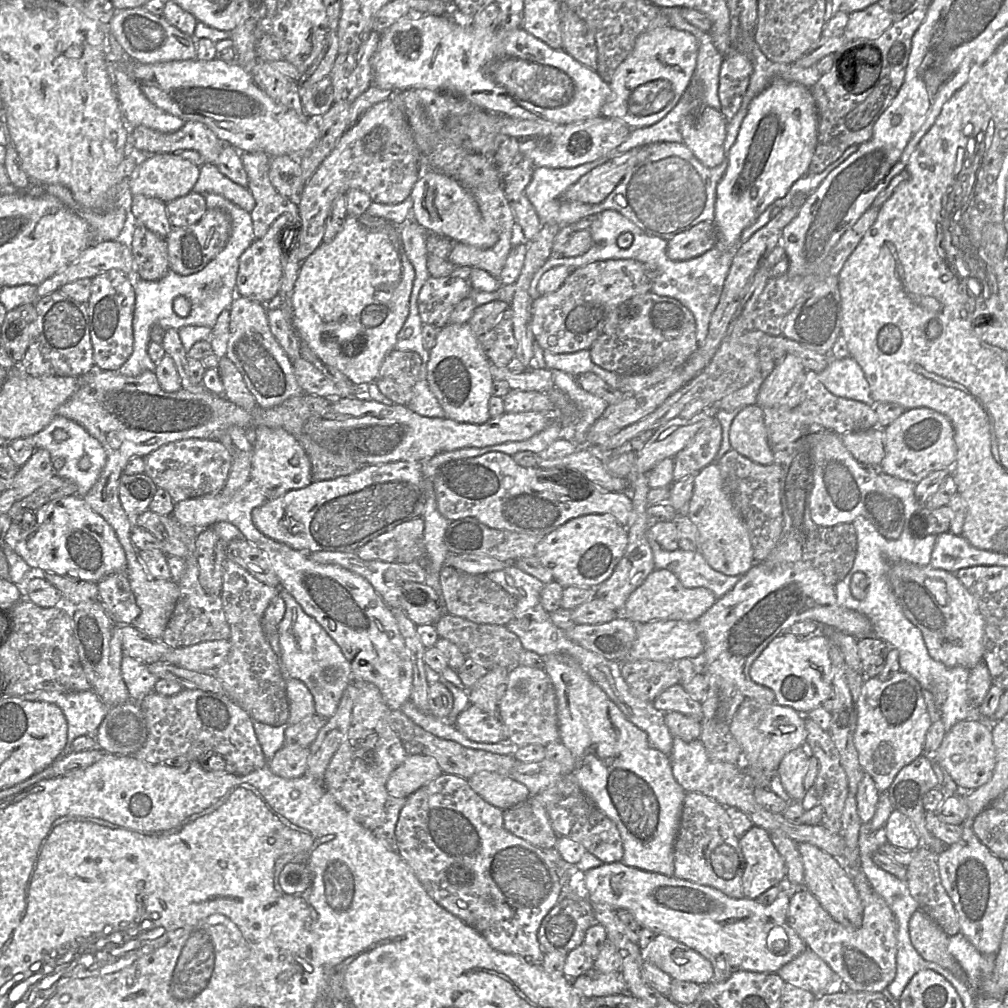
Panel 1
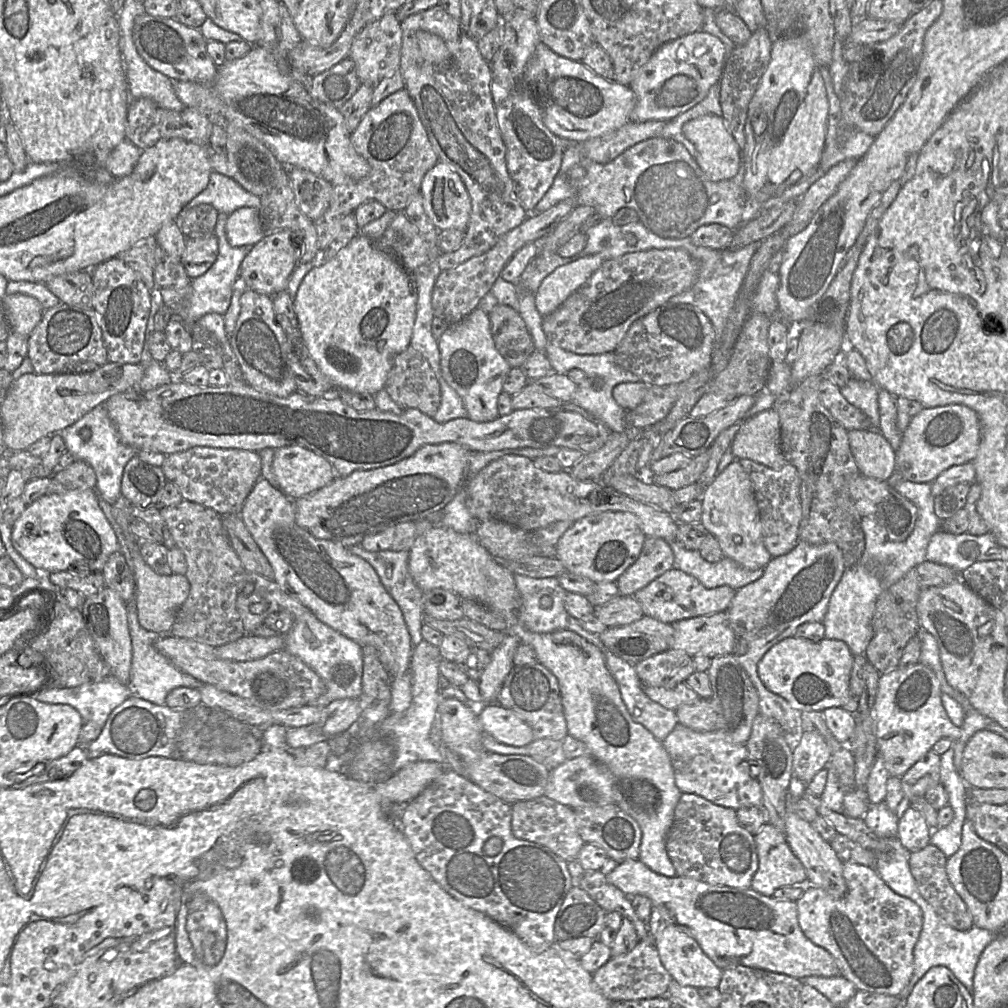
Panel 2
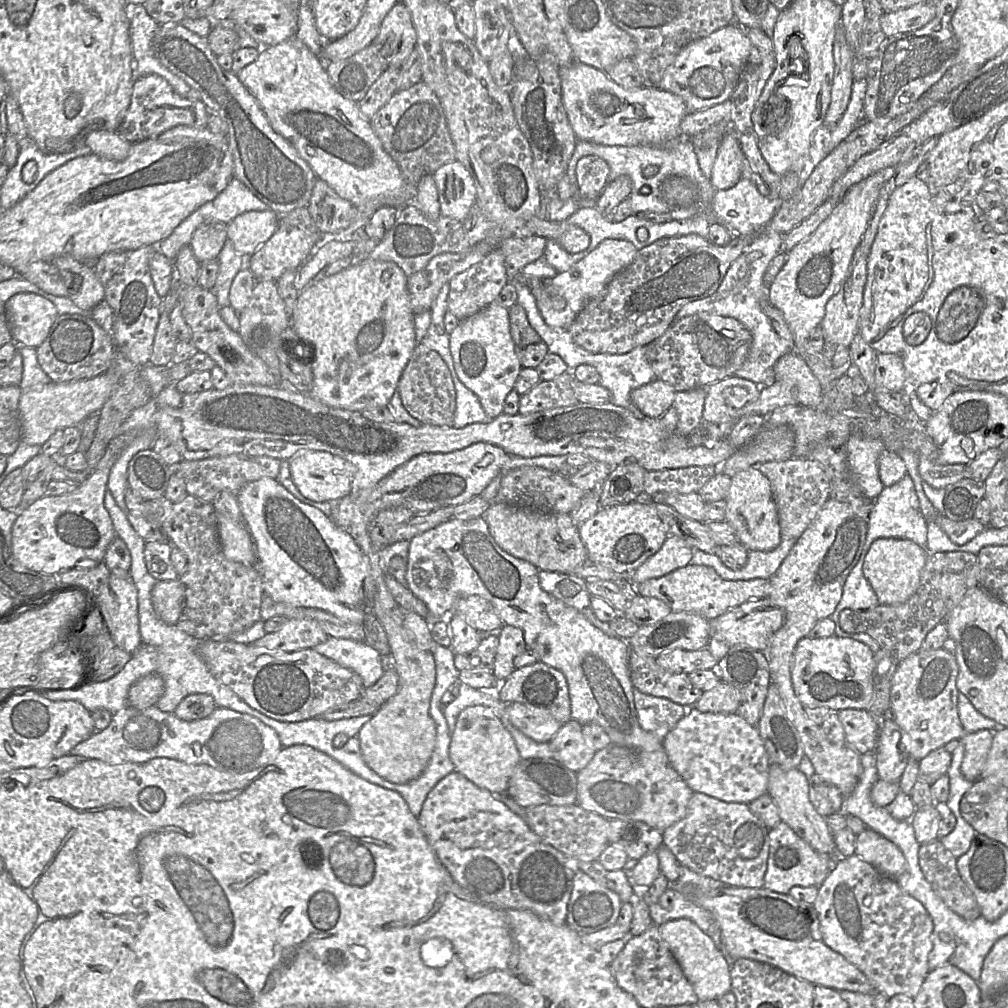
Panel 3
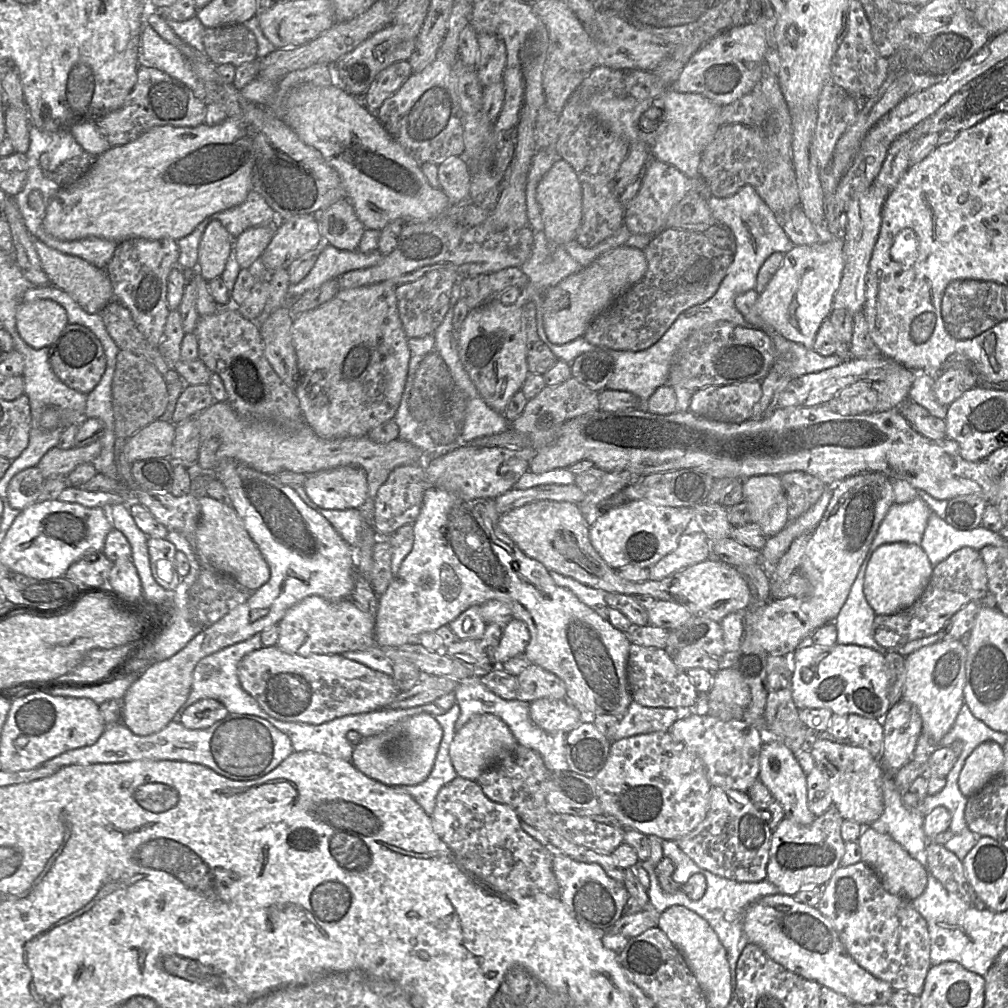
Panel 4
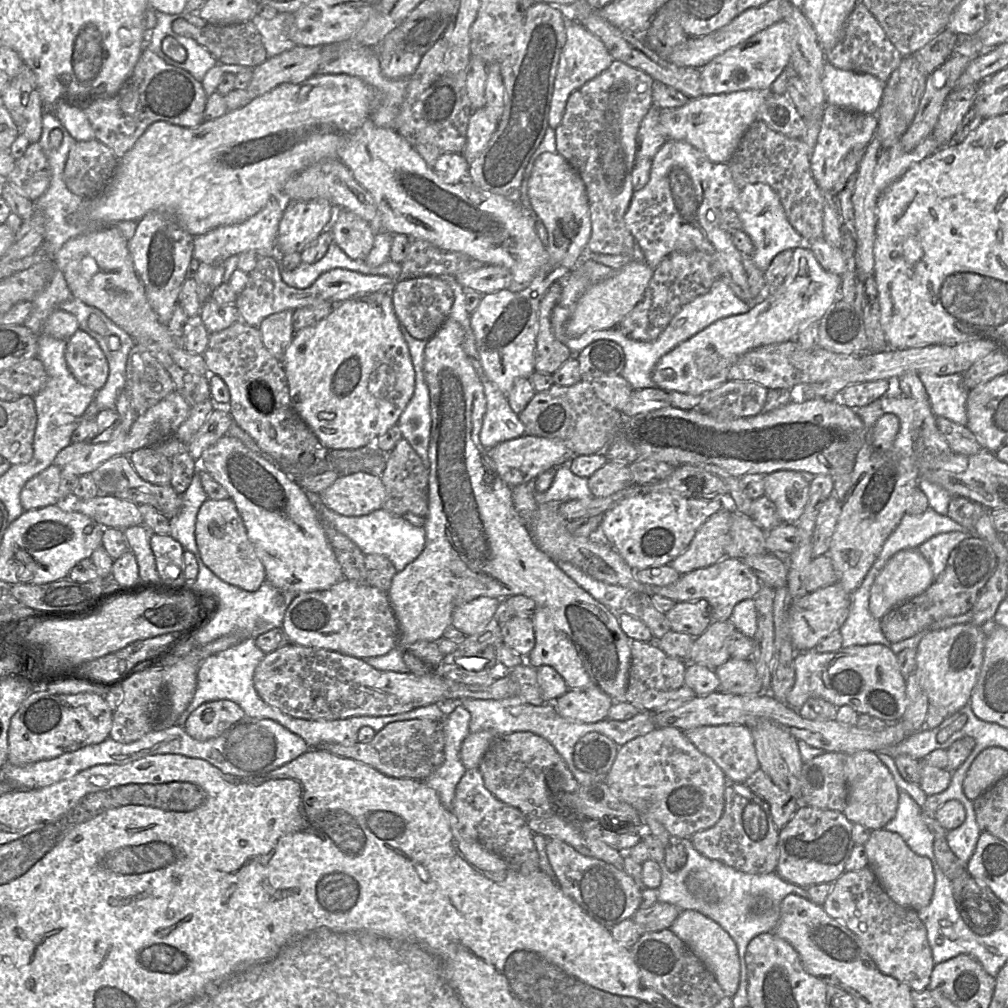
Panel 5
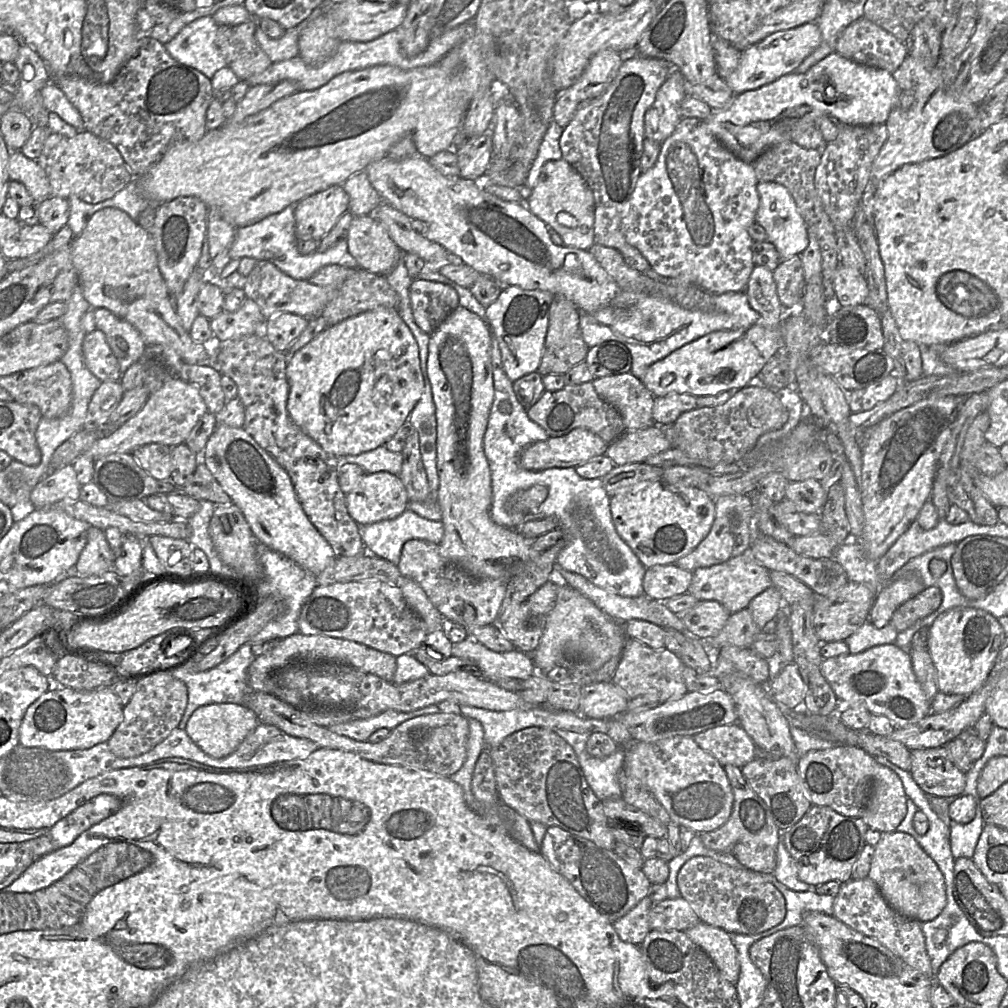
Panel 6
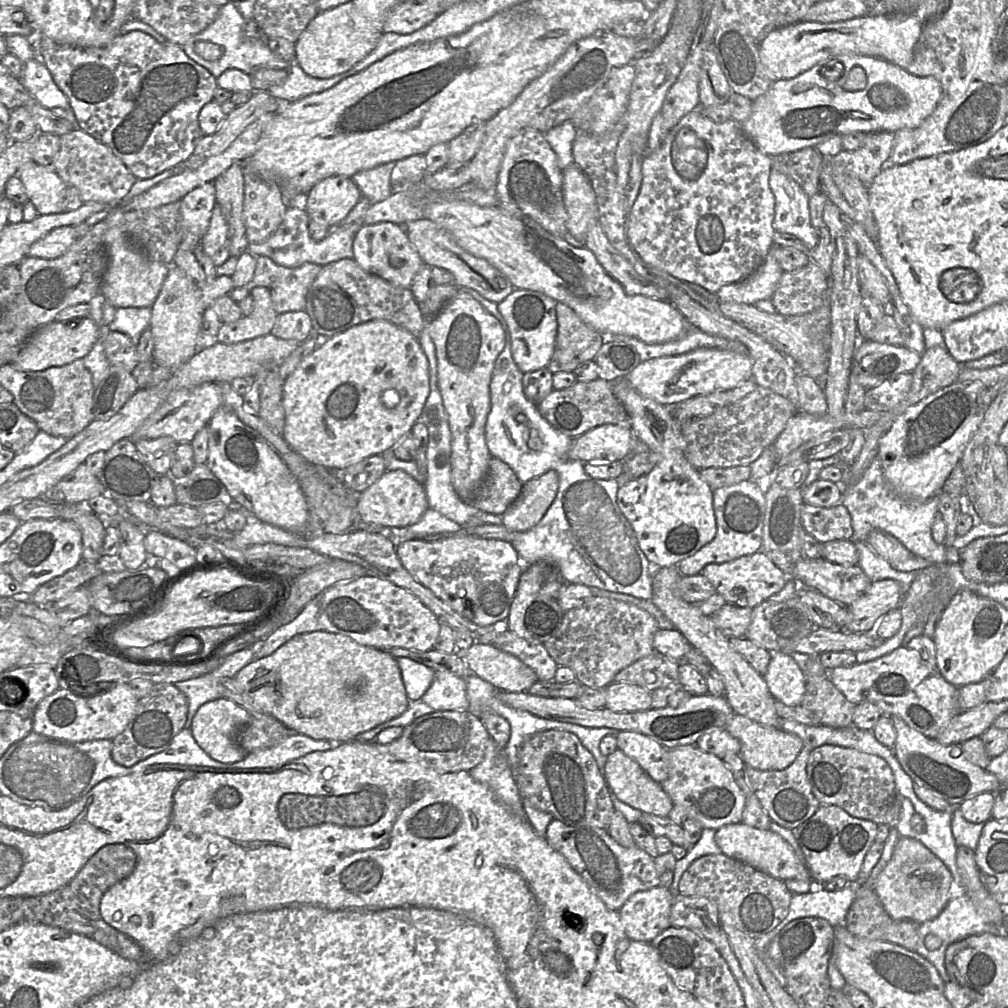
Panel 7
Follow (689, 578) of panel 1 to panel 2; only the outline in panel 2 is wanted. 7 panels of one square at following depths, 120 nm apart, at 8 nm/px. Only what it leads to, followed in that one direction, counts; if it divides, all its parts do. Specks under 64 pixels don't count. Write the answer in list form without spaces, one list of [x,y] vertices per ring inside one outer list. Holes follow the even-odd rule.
[[[678,542],[668,544],[674,554],[672,569],[695,577],[706,588],[730,586],[737,590],[758,580],[764,573],[764,568],[749,570],[726,557],[715,563],[708,562],[698,550],[687,550]]]

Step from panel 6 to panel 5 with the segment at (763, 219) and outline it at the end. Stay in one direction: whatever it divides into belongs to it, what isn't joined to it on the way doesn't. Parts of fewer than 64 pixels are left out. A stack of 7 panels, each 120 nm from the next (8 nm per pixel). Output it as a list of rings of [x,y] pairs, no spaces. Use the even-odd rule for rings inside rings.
[[[754,183],[743,186],[732,209],[741,219],[743,231],[754,244],[751,261],[763,272],[770,266],[777,254],[784,250],[803,247],[806,243],[803,236],[788,221],[778,195],[767,184]]]

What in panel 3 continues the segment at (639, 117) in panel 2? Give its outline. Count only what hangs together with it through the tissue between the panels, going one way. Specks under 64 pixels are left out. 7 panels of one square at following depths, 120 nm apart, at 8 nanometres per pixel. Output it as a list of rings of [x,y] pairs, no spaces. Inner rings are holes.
[[[728,25],[709,36],[685,46],[664,72],[658,88],[683,99],[689,111],[700,111],[730,99],[744,66],[750,59],[752,45],[745,28]]]

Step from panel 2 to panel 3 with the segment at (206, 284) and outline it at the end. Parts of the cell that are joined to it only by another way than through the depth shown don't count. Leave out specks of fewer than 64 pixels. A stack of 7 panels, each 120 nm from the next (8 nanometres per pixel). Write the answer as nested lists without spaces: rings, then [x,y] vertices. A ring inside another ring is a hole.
[[[226,240],[217,259],[219,271],[215,285],[210,291],[216,296],[220,308],[230,306],[229,294],[232,282],[246,265],[246,256],[240,255],[233,243]]]

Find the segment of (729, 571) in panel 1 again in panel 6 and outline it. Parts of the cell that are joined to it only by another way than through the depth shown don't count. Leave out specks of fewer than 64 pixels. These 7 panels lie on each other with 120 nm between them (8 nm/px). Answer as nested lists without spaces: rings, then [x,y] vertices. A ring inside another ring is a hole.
[[[809,478],[802,481],[790,481],[785,498],[792,501],[805,513],[820,512],[827,498],[820,481]]]

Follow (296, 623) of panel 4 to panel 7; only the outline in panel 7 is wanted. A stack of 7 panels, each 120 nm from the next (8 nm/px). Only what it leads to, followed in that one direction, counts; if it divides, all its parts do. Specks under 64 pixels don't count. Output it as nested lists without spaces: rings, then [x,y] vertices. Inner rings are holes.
[[[367,575],[340,582],[318,596],[319,631],[350,637],[359,644],[386,650],[405,648],[425,652],[433,649],[440,621],[416,596],[391,581]]]

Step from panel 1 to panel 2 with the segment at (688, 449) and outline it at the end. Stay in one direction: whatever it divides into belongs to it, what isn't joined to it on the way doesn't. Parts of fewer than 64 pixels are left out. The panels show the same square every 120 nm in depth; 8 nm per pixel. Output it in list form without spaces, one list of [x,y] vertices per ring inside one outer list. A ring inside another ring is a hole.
[[[707,450],[693,457],[685,467],[667,474],[650,476],[649,479],[652,483],[672,491],[695,484],[706,469],[709,458]]]

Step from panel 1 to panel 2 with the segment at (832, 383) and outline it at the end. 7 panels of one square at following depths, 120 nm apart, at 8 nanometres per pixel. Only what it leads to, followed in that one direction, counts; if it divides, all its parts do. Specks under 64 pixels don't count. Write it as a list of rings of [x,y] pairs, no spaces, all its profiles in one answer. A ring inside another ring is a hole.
[[[852,376],[844,386],[840,387],[840,392],[850,404],[869,418],[871,430],[879,430],[879,388],[874,383]]]

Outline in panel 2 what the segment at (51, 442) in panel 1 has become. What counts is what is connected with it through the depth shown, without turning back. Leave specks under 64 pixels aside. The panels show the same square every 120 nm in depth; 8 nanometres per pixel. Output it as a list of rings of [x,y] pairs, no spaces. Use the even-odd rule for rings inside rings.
[[[99,405],[92,411],[85,414],[74,424],[60,430],[54,435],[61,436],[66,445],[67,452],[70,453],[76,461],[88,463],[96,474],[96,492],[97,495],[105,499],[109,504],[113,504],[121,495],[121,481],[125,466],[131,458],[138,454],[138,450],[123,443],[116,426],[108,416],[105,405]],[[83,428],[91,430],[91,438],[84,442],[79,435]]]

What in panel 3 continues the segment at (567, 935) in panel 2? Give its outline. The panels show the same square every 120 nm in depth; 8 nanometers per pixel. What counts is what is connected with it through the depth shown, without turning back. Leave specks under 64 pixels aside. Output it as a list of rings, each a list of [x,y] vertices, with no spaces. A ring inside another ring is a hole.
[[[580,869],[573,876],[565,924],[579,935],[588,935],[614,925],[623,902]]]

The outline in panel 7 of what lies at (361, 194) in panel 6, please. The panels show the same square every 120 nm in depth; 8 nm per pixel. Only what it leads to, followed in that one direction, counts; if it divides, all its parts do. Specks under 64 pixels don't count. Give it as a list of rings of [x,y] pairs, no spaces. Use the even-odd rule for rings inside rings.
[[[396,162],[355,173],[351,178],[361,191],[362,197],[371,204],[382,202],[392,194],[391,174]]]

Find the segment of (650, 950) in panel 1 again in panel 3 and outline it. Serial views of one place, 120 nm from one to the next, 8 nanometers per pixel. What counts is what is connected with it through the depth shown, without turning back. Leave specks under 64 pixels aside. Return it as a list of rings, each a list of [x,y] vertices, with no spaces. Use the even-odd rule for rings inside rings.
[[[685,918],[670,920],[659,926],[662,939],[692,985],[699,1001],[717,1001],[731,990],[731,961],[715,941],[693,921]]]

